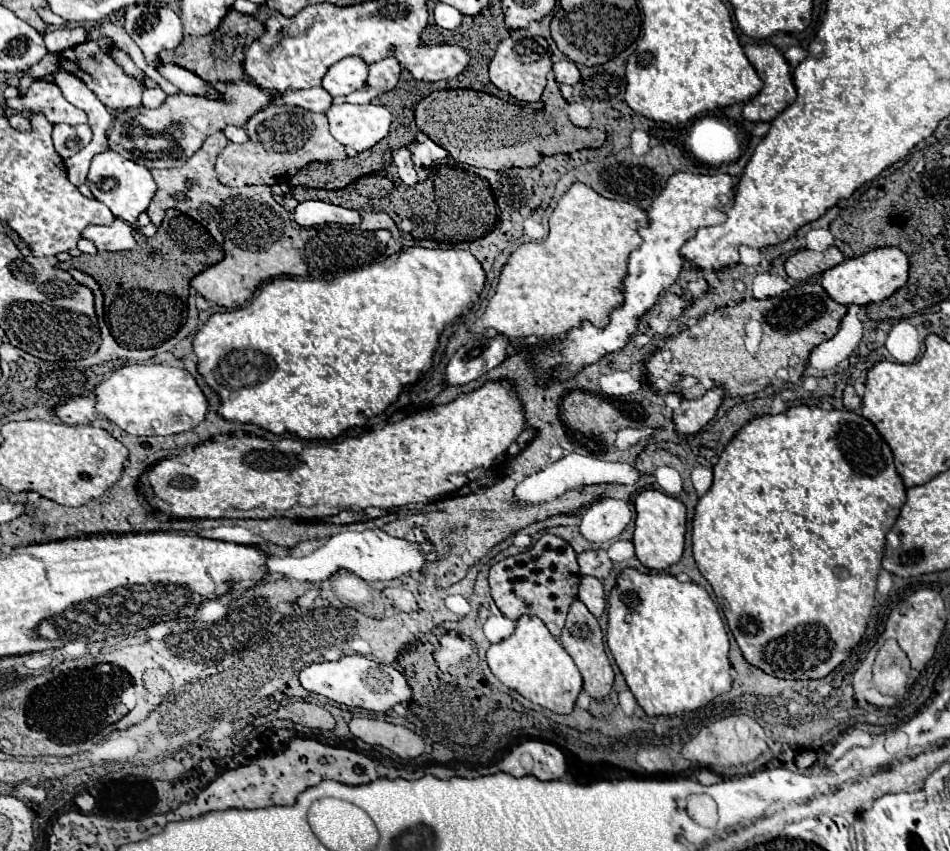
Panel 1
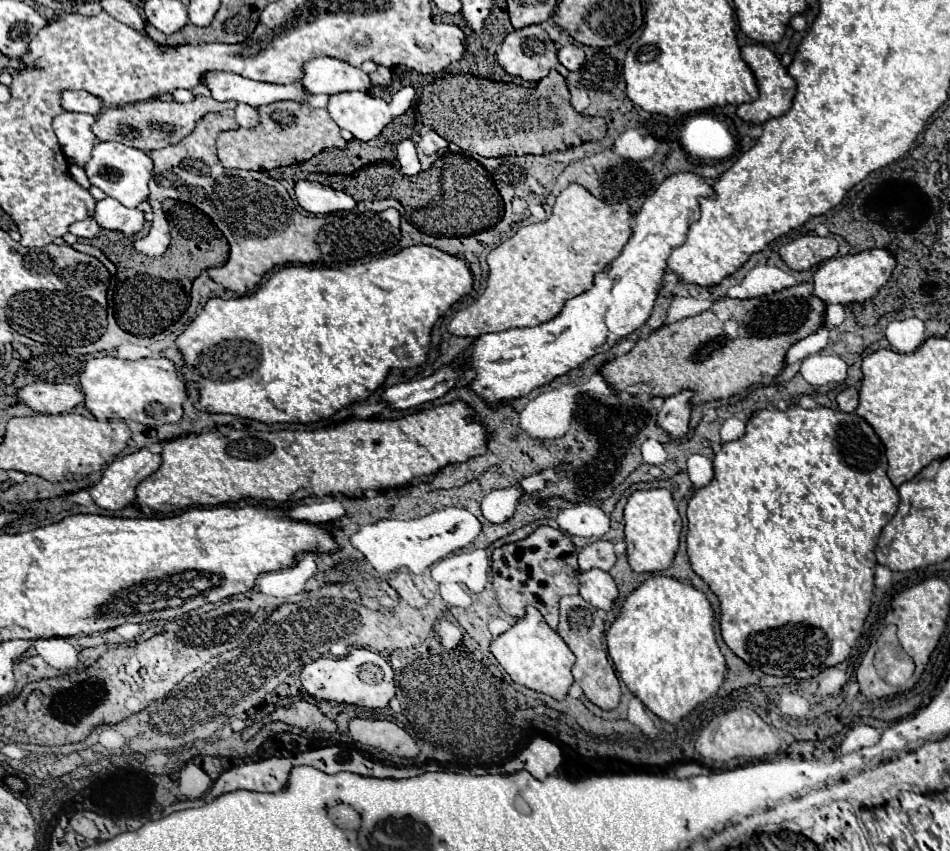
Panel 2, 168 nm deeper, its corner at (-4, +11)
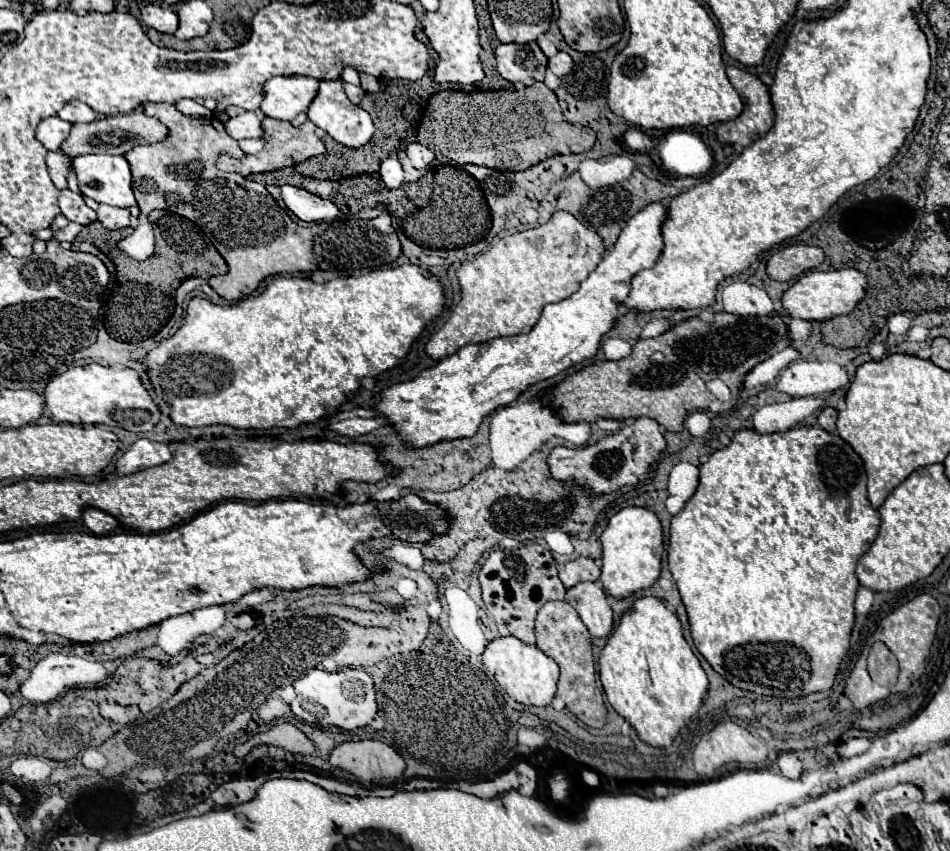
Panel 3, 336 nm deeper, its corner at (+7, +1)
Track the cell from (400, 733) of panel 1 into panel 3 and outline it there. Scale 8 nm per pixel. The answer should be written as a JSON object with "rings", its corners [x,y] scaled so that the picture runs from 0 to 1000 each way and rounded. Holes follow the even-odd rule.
{"rings":[[[380,870],[380,872],[363,872],[359,877],[355,877],[348,888],[346,888],[346,898],[359,905],[365,905],[369,910],[374,910],[380,919],[388,919],[388,917],[418,917],[422,914],[422,910],[426,907],[426,893],[407,874],[399,872],[399,870]]]}

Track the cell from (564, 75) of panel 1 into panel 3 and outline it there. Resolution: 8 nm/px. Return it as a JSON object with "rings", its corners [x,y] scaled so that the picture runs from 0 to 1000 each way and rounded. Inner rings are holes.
{"rings":[[[586,61],[586,63],[578,71],[578,82],[580,82],[582,87],[586,87],[586,89],[599,87],[601,80],[603,80],[603,71],[601,71],[601,66],[599,66],[597,61]]]}

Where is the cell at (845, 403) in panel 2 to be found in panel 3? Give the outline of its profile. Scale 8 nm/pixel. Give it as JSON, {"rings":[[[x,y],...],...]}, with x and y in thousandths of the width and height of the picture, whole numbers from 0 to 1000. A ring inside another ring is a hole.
{"rings":[[[866,479],[860,489],[860,496],[868,508],[877,510],[879,508],[879,496],[881,496],[881,482],[879,479]]]}

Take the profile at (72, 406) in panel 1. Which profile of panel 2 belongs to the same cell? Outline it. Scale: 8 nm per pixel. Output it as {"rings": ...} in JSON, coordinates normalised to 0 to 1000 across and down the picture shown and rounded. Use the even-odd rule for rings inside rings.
{"rings":[[[40,449],[19,461],[19,470],[42,486],[67,486],[78,477],[88,475],[88,461],[74,451]]]}

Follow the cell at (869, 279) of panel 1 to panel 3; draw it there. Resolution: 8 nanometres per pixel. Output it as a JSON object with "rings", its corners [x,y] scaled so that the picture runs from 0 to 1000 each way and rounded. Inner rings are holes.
{"rings":[[[889,315],[889,317],[871,317],[871,320],[849,320],[845,322],[824,348],[822,357],[833,374],[845,376],[871,376],[885,369],[894,369],[911,345],[913,324],[904,317]]]}

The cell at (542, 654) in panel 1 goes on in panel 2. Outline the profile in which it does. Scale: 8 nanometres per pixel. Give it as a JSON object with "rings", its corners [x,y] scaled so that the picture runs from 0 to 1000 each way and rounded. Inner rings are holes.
{"rings":[[[556,712],[552,726],[547,726],[535,743],[518,752],[516,766],[520,769],[520,773],[526,778],[526,783],[535,790],[535,794],[543,804],[549,804],[558,811],[571,813],[585,823],[594,823],[598,818],[598,811],[604,801],[602,783],[604,783],[606,771],[594,757],[594,752],[581,738],[577,738],[566,714]]]}

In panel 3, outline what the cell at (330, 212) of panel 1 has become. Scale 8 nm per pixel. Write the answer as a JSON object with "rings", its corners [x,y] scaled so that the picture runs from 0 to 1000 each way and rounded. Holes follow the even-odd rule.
{"rings":[[[296,219],[296,233],[302,244],[319,261],[348,261],[357,251],[357,244],[348,235],[340,235],[313,219]]]}

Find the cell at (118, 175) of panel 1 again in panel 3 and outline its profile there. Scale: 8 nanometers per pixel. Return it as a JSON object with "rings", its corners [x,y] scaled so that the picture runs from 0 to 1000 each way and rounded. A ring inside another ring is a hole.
{"rings":[[[81,183],[77,186],[77,200],[85,226],[100,237],[125,244],[136,244],[144,240],[138,223],[138,200],[129,183]]]}

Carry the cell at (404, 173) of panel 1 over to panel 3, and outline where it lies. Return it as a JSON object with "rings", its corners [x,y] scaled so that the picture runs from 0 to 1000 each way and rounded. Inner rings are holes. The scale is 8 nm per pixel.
{"rings":[[[416,183],[401,190],[399,207],[407,221],[420,221],[424,216],[424,197]]]}

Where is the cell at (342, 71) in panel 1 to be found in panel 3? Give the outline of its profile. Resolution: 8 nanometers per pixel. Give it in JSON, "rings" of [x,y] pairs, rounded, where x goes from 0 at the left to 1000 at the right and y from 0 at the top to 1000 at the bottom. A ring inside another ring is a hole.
{"rings":[[[292,89],[279,96],[279,115],[275,132],[281,139],[306,143],[315,132],[321,132],[334,110],[336,94],[323,89]]]}

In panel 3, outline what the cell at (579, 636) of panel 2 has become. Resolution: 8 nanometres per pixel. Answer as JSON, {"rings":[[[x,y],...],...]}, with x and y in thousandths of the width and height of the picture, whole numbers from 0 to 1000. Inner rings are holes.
{"rings":[[[576,707],[563,726],[563,759],[582,773],[586,783],[591,785],[588,792],[588,811],[586,816],[595,825],[597,834],[603,837],[614,851],[620,855],[635,855],[637,851],[637,825],[635,825],[635,813],[628,806],[626,799],[626,785],[624,785],[624,766],[622,766],[622,747],[612,731],[609,722],[599,712],[599,707]]]}

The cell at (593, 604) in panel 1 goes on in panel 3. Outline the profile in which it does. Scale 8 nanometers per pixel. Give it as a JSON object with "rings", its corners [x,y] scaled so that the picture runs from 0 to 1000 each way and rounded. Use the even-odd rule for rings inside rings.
{"rings":[[[609,684],[597,693],[595,703],[612,724],[624,750],[637,750],[645,740],[645,719],[639,710],[639,700],[628,684]]]}

